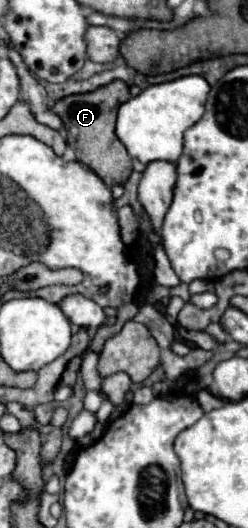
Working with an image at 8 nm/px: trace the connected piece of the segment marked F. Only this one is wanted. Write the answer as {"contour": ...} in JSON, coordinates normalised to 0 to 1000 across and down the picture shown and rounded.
{"contour":[[[460,152],[427,163],[403,163],[379,174],[266,182],[234,189],[210,205],[258,227],[274,273],[306,284],[315,303],[355,311],[355,318],[371,318],[435,352],[508,345],[532,326],[532,299],[516,295],[500,273],[460,254],[476,197],[508,193],[516,186],[524,186],[516,159],[500,159],[492,152]]]}

